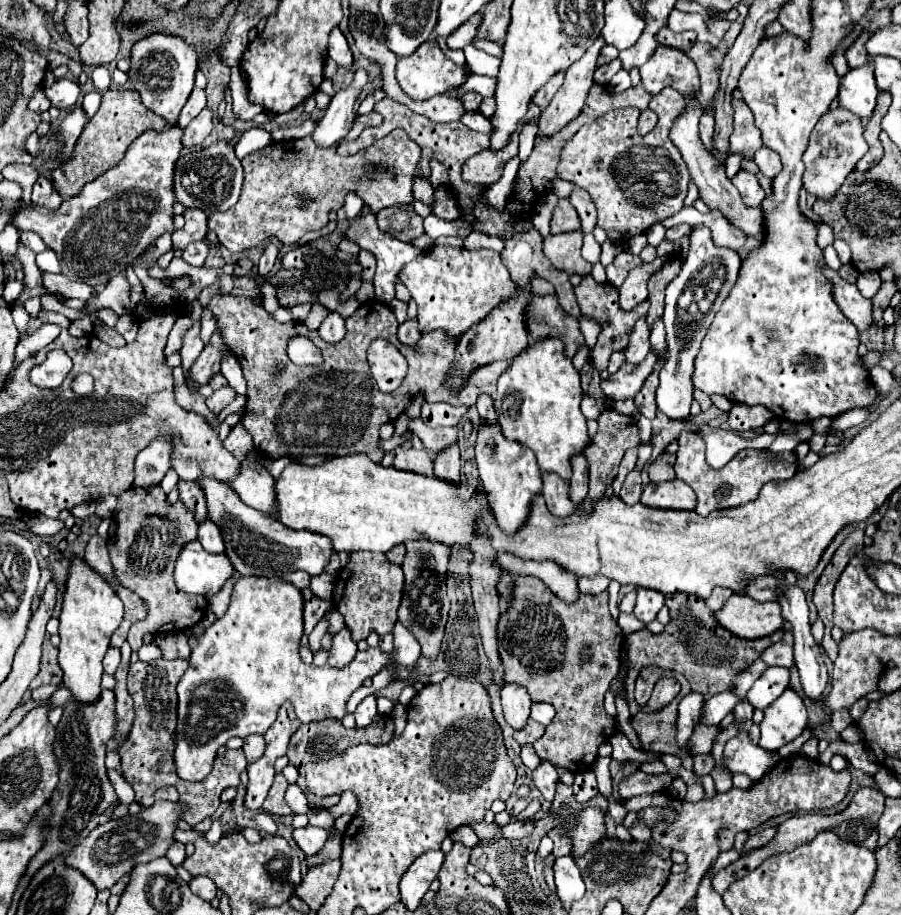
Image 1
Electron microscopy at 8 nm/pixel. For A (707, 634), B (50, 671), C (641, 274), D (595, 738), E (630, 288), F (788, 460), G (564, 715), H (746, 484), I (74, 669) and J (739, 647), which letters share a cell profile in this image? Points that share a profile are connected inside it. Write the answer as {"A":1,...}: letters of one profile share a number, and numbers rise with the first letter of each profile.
{"A":1,"B":2,"C":3,"D":4,"E":3,"F":5,"G":4,"H":5,"I":6,"J":1}

